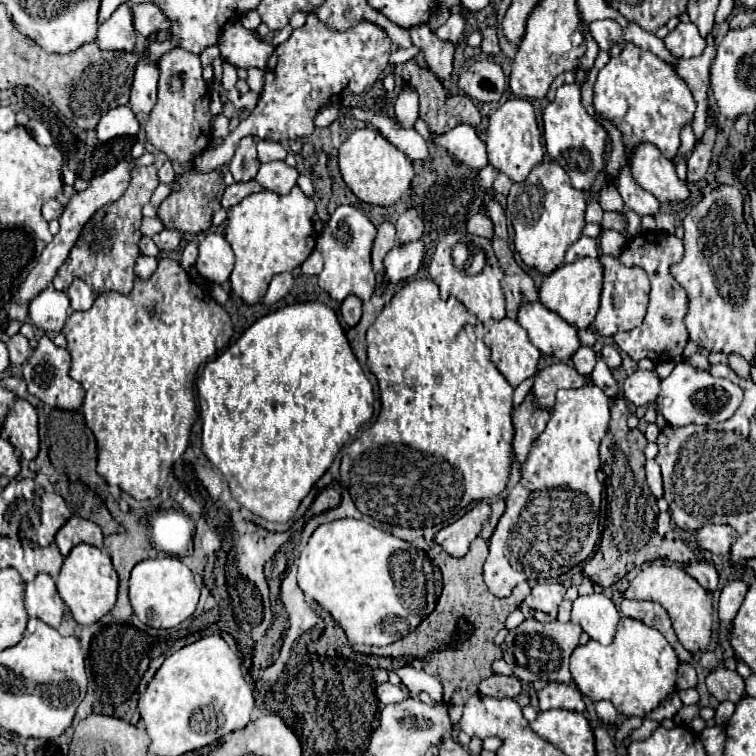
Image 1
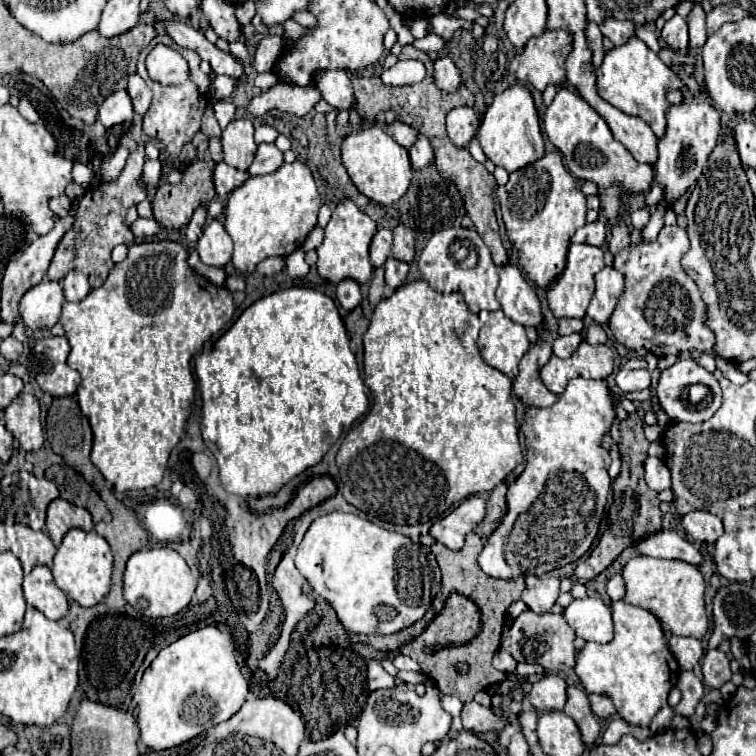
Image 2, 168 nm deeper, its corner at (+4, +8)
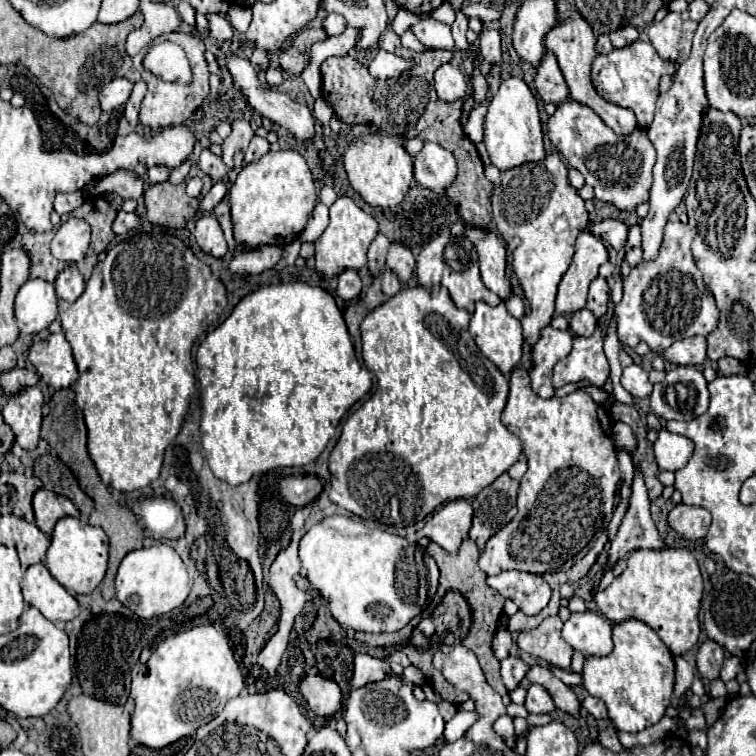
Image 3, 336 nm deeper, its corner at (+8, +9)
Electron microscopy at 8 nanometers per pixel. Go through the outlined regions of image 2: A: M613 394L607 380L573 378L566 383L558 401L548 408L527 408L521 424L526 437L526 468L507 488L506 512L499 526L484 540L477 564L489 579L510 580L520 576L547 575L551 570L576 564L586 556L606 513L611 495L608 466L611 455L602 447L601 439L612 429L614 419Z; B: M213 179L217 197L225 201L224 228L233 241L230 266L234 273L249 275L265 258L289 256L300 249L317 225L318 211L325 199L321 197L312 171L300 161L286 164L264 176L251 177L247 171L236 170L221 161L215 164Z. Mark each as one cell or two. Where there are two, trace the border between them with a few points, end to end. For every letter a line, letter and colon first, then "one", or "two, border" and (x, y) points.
A: one
B: two, border (250, 177), (237, 187), (225, 200)

